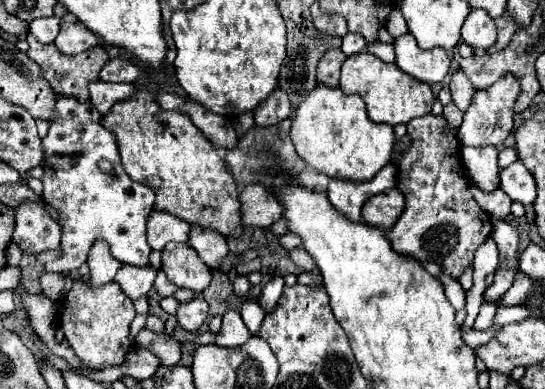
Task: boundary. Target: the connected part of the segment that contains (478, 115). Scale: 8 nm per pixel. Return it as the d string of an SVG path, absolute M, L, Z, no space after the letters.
M502 77L496 81L496 85L476 91L472 105L464 113L464 121L458 129L458 141L460 145L470 147L484 147L484 145L500 145L512 131L512 117L514 117L514 101L518 97L520 83L516 83L516 77Z

